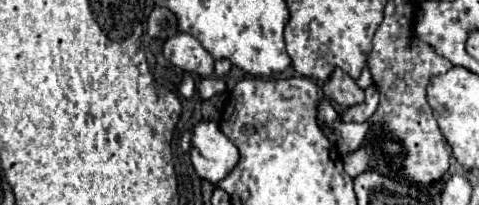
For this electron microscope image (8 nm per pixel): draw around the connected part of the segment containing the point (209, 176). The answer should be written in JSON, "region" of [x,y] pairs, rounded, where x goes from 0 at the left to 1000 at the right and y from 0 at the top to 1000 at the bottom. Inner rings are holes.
{"region":[[[415,595],[403,624],[399,790],[415,868],[461,888],[499,790],[499,732],[466,663],[453,595]]]}

